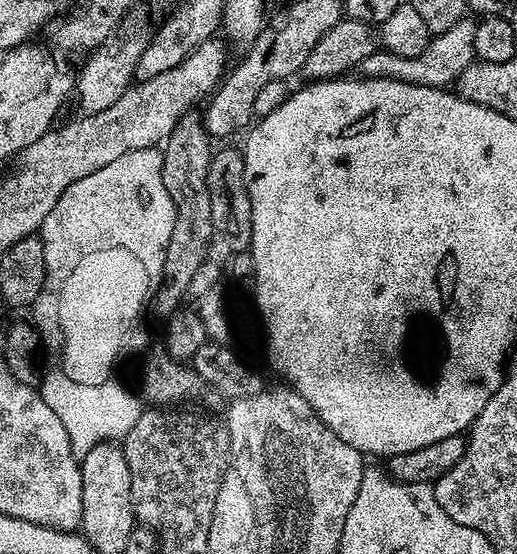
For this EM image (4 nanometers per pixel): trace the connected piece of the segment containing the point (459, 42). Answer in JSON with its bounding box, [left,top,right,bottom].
[360,17,478,88]

